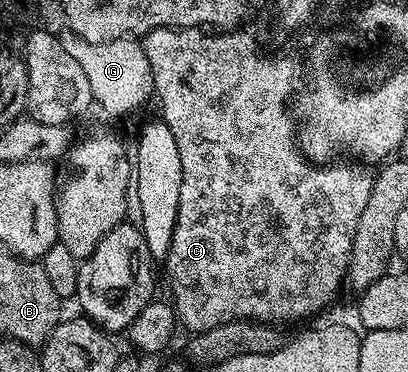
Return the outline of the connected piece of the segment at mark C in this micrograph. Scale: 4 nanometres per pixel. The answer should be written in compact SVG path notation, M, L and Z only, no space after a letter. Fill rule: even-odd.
M158 28L153 30L149 35L142 37L141 45L148 56L149 68L152 70L152 86L154 88L154 99L159 99L159 108L161 118L169 126L169 130L173 130L173 139L177 141L177 154L181 154L181 202L177 206L177 222L173 230L173 242L167 251L165 267L167 267L167 276L171 279L171 296L175 314L180 325L183 324L188 328L188 333L208 332L213 330L213 326L221 326L225 322L233 322L234 320L261 320L269 324L278 325L279 320L303 320L306 316L311 316L314 312L319 312L335 295L339 292L339 287L344 287L347 278L347 266L351 262L351 243L353 242L353 234L357 230L357 221L361 218L362 212L365 210L365 202L369 202L369 194L373 190L373 182L375 181L372 169L364 166L359 162L347 162L351 164L343 165L340 162L331 162L326 166L316 166L312 161L303 155L303 151L299 148L297 139L297 120L291 117L291 112L287 109L287 99L291 96L291 87L295 84L295 72L291 69L291 64L287 60L282 60L279 56L270 56L269 53L263 52L263 48L259 45L259 40L251 32L239 32L243 30L204 30L201 28Z

